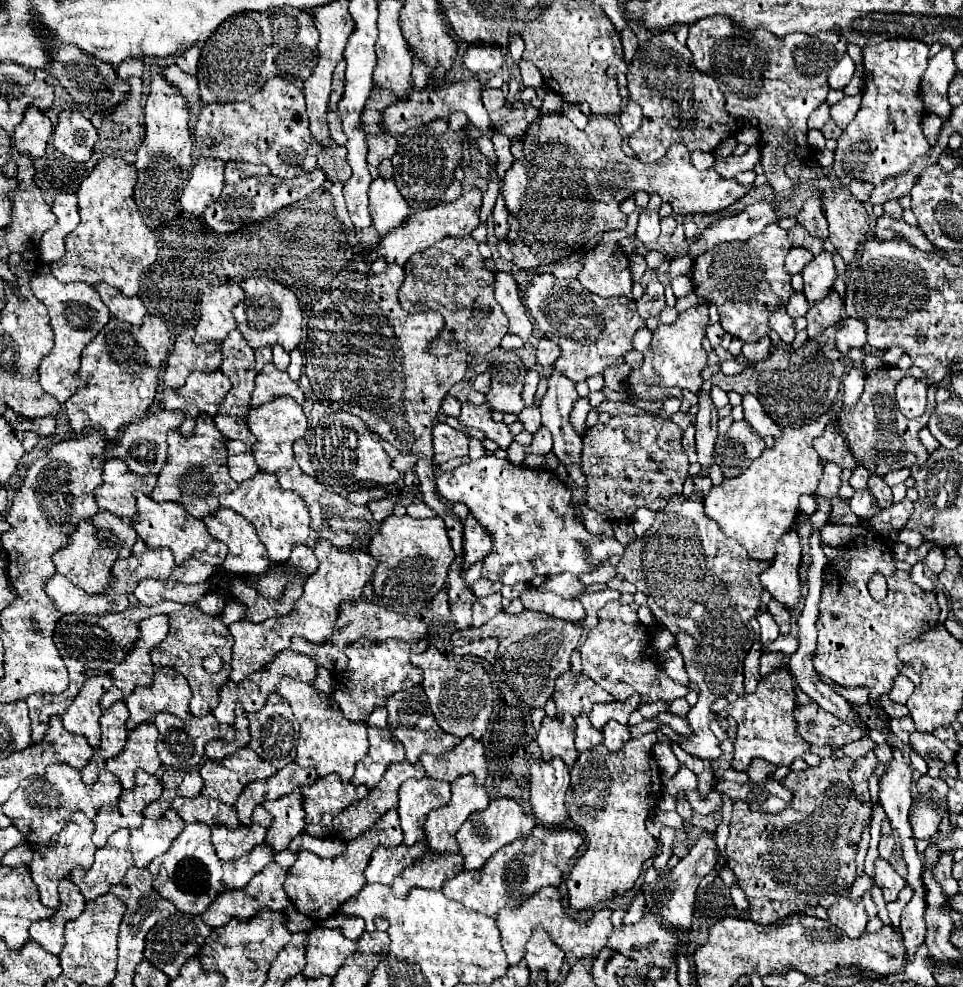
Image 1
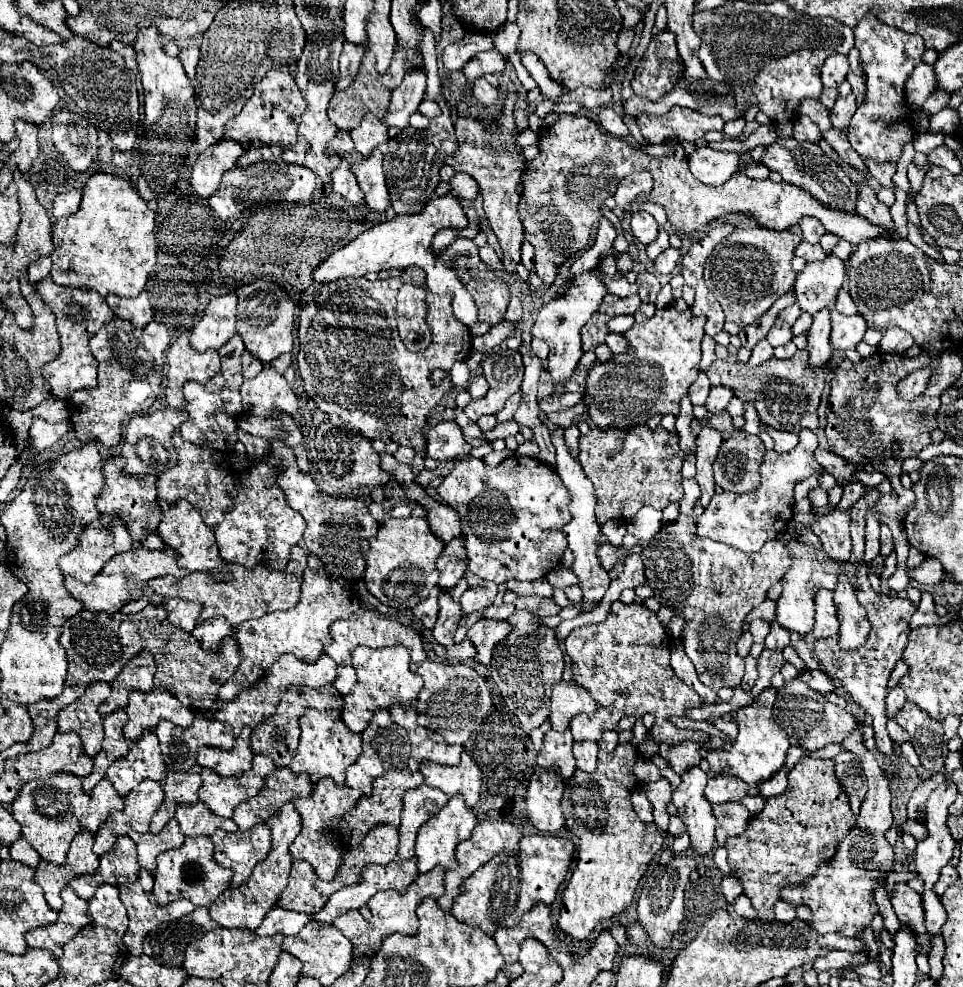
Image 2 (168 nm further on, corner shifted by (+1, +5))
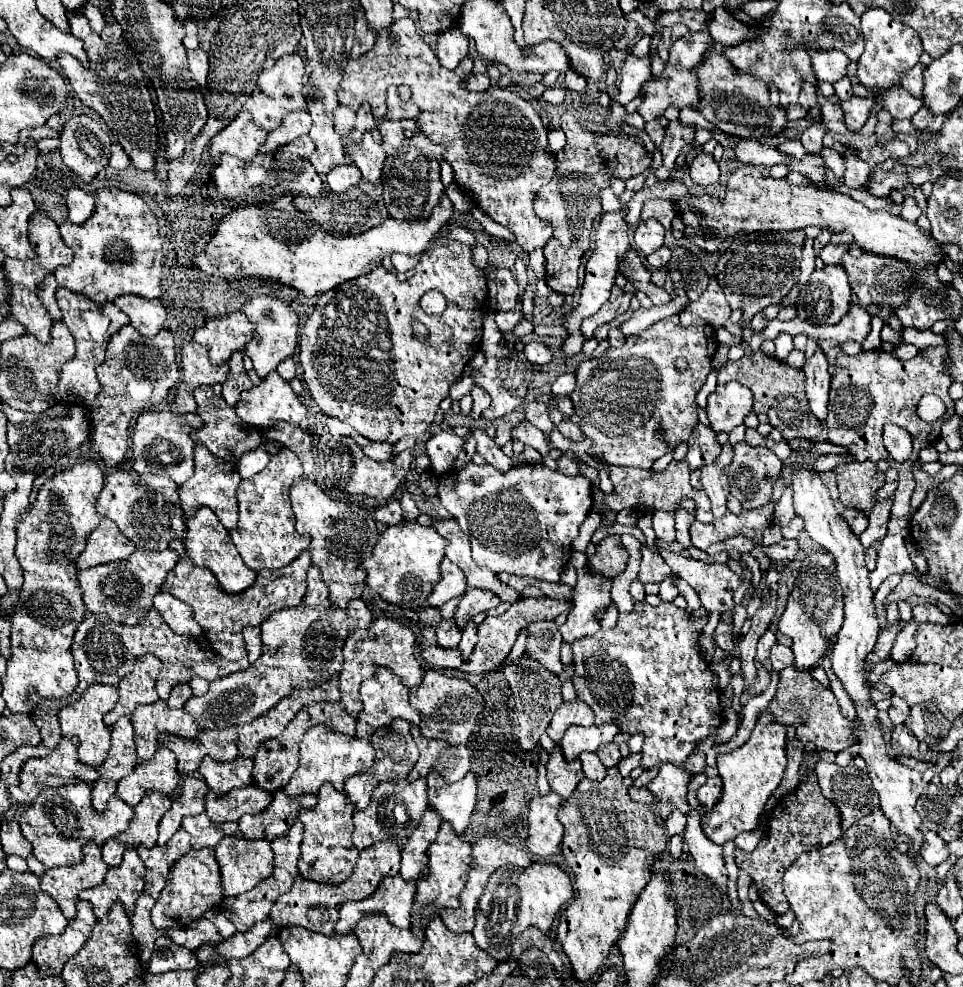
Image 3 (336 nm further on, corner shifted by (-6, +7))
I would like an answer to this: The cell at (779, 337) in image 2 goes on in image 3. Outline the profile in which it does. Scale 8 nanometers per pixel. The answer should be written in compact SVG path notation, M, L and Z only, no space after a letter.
M780 333L776 339L776 359L784 361L788 357L788 353L792 351L792 335L786 335L786 333Z

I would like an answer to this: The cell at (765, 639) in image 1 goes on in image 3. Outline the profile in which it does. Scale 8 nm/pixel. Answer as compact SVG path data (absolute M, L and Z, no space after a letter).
M768 629L768 633L764 633L764 637L760 637L760 641L758 641L756 661L764 661L764 659L768 659L768 655L770 655L770 649L772 649L772 645L774 645L774 643L776 643L774 631L770 631L770 629Z

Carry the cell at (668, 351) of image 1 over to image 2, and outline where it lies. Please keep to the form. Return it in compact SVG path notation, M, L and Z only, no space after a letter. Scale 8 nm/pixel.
M673 307L657 309L649 321L635 323L625 331L629 349L589 369L583 401L589 407L589 417L599 427L615 425L619 429L641 425L655 413L673 413L677 417L679 401L699 373L703 327L703 315L697 317L691 309L677 311Z

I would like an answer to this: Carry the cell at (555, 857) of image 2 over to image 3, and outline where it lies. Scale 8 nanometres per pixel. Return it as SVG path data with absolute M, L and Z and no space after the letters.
M532 863L526 869L500 867L488 881L484 895L476 909L476 927L472 931L476 945L484 949L492 959L504 963L512 957L512 941L528 927L538 927L548 933L556 913L574 895L570 877L558 867L548 863Z

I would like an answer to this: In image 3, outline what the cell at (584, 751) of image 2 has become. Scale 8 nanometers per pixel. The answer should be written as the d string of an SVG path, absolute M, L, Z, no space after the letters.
M582 753L580 763L582 763L582 771L588 779L602 781L606 777L606 769L604 769L604 765L600 765L600 759L594 753Z

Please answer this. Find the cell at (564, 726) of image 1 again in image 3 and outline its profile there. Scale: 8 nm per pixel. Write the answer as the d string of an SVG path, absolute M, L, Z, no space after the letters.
M556 745L554 753L546 763L546 779L554 793L558 793L562 799L568 799L576 789L576 785L584 779L584 773L580 769L580 761L578 759L572 763L564 761L560 757L560 747Z

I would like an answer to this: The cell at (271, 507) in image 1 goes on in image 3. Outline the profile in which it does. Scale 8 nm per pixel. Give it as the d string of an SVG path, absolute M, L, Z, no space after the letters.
M280 449L280 453L270 457L270 463L250 479L244 479L238 487L238 527L230 531L232 543L236 545L242 561L256 571L280 569L292 563L308 545L306 535L296 533L296 519L290 505L290 485L294 479L302 477L300 459L290 449Z

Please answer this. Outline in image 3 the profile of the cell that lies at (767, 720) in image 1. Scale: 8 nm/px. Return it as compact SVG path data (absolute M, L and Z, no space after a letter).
M764 711L748 741L730 753L720 753L716 767L722 779L722 795L714 809L704 813L702 831L712 843L724 845L744 831L758 829L758 819L764 805L772 791L780 785L786 769L786 727L780 727L776 721L772 721L772 715Z

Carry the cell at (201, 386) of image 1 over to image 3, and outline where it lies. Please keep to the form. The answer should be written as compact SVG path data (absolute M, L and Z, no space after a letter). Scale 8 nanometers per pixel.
M216 383L216 385L202 385L200 389L196 389L194 397L196 397L196 403L198 403L198 415L202 417L204 421L204 427L198 429L196 433L192 433L192 439L196 443L202 443L210 449L212 455L232 463L232 465L238 465L240 457L248 451L254 451L254 449L260 449L262 447L262 435L256 433L256 429L244 425L240 421L240 417L236 417L236 409L230 407L224 399L222 399L222 385Z

